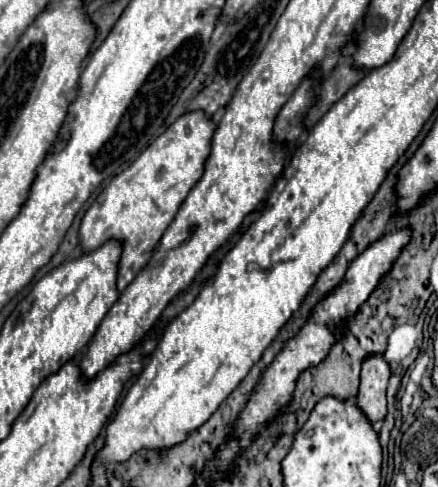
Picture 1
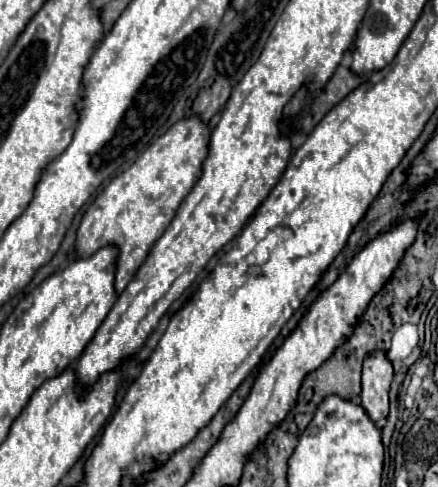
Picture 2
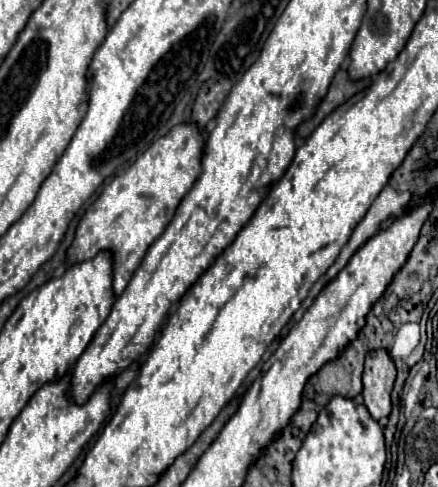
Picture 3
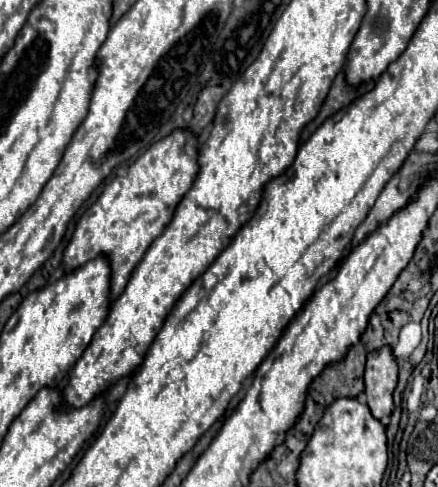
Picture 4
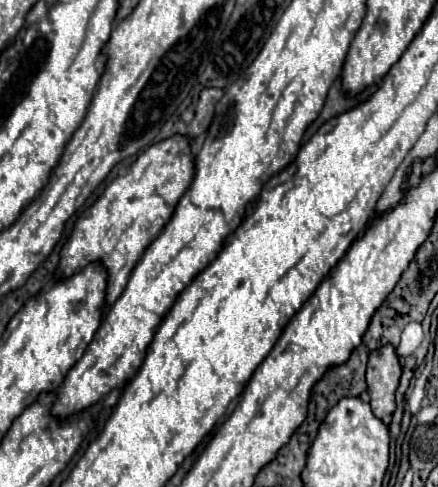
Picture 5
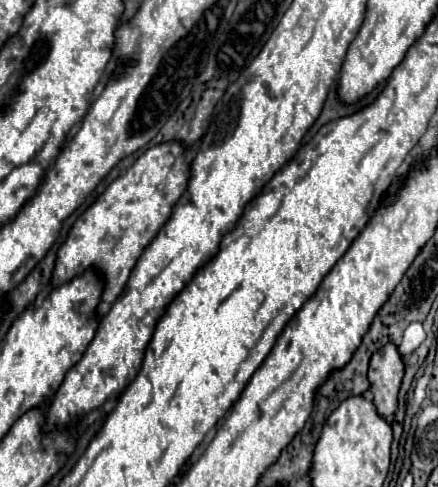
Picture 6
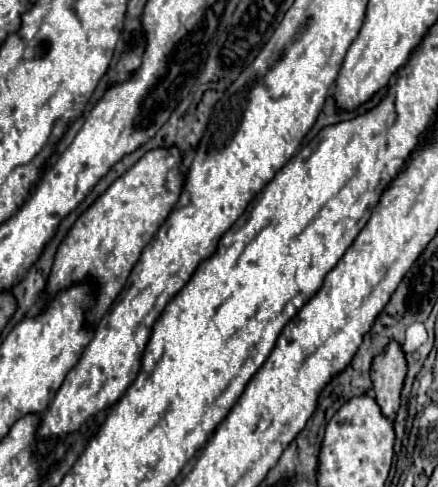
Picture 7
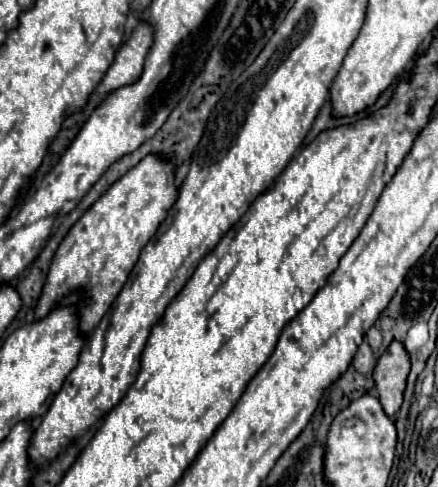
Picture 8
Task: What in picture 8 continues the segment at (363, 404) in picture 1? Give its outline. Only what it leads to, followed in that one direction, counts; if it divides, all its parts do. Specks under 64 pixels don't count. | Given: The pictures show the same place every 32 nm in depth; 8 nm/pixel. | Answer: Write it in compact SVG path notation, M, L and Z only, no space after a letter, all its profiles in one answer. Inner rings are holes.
M396 340L380 356L374 368L376 390L380 392L380 402L388 416L396 416L402 406L410 368L412 368L412 362L410 362L408 350L404 348L402 342L396 342Z

